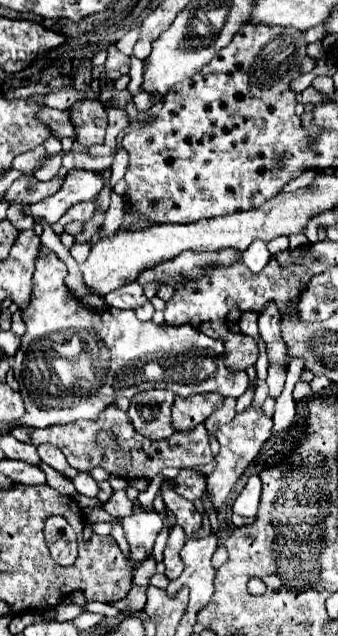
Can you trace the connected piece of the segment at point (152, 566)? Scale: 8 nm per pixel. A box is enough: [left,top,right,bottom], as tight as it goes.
[134,556,156,586]

